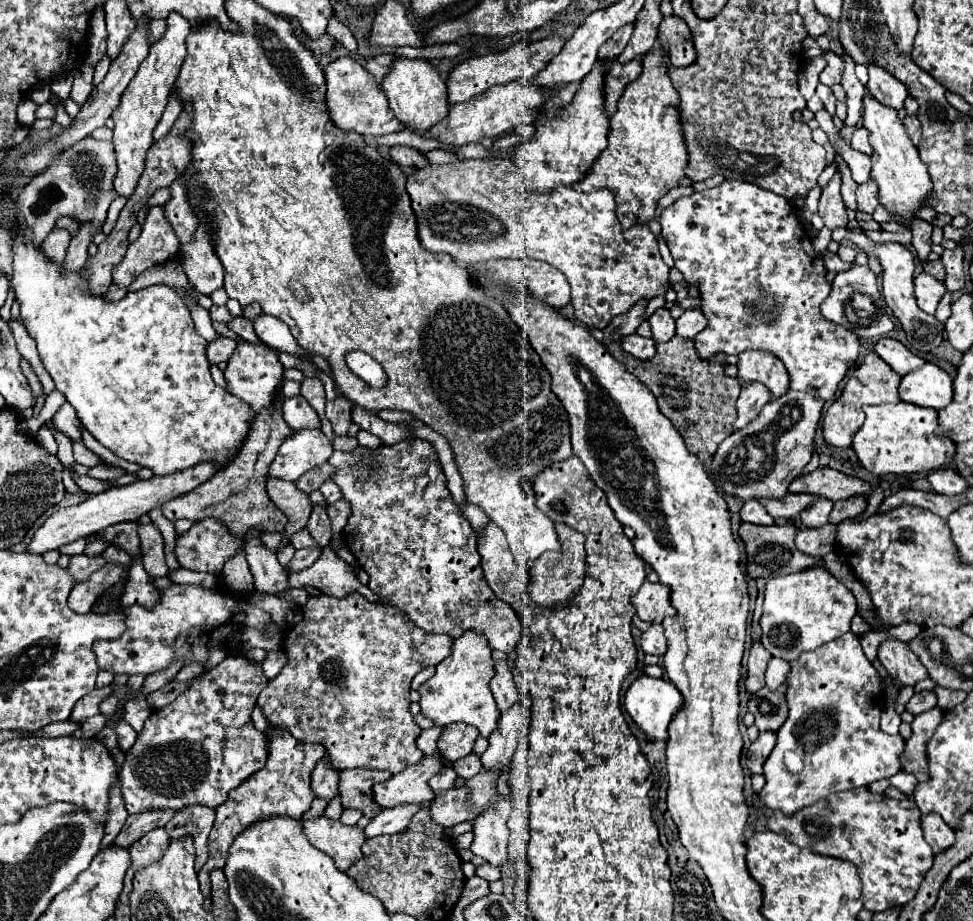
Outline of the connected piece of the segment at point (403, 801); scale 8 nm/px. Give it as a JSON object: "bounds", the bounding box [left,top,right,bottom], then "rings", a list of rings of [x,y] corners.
{"bounds":[373,755,443,809],"rings":[[[439,755],[423,757],[417,765],[407,767],[407,771],[393,775],[389,781],[377,783],[373,787],[373,801],[381,809],[431,803],[435,799],[435,793],[427,781],[439,771],[439,767],[443,767]]]}

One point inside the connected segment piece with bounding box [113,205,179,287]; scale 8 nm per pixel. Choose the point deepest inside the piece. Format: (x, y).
(157, 244)

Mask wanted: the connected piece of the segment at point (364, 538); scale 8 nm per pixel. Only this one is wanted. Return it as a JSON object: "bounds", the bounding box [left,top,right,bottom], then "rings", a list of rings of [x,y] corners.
{"bounds":[329,439,523,653],"rings":[[[403,439],[395,445],[381,445],[377,449],[355,447],[349,453],[333,451],[329,465],[335,467],[333,481],[351,505],[351,515],[343,529],[343,539],[361,567],[369,573],[369,589],[407,613],[407,617],[425,633],[445,633],[451,639],[465,631],[485,635],[491,651],[513,653],[523,641],[523,627],[517,613],[495,597],[483,579],[481,555],[477,553],[477,537],[461,511],[451,501],[445,485],[445,475],[439,469],[437,479],[429,477],[431,459],[437,459],[435,449],[423,439]]]}

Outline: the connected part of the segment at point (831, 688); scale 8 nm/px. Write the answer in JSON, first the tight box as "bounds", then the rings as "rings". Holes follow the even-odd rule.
{"bounds":[759,631,905,815],"rings":[[[847,631],[839,639],[825,643],[823,647],[811,653],[803,653],[801,657],[791,661],[785,685],[787,685],[785,697],[789,705],[789,717],[777,731],[777,745],[763,765],[763,775],[767,783],[759,793],[759,799],[769,809],[793,815],[799,809],[827,797],[829,793],[865,787],[877,779],[889,779],[901,769],[901,753],[905,749],[905,739],[901,735],[887,735],[879,727],[879,717],[883,711],[881,703],[885,707],[885,693],[881,689],[881,677],[877,669],[871,665],[871,661],[865,657],[861,649],[859,635]],[[799,745],[801,745],[799,755],[801,761],[805,763],[805,769],[799,775],[793,775],[783,767],[783,753],[797,751]]]}

